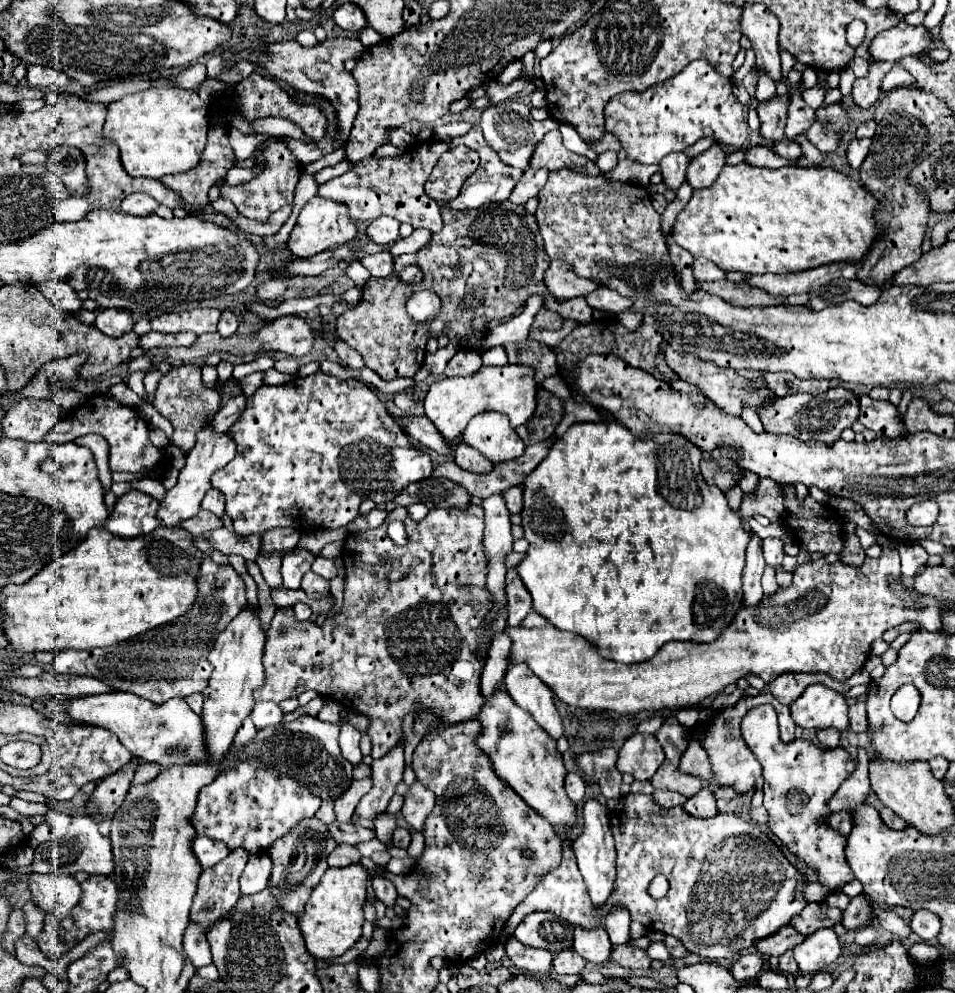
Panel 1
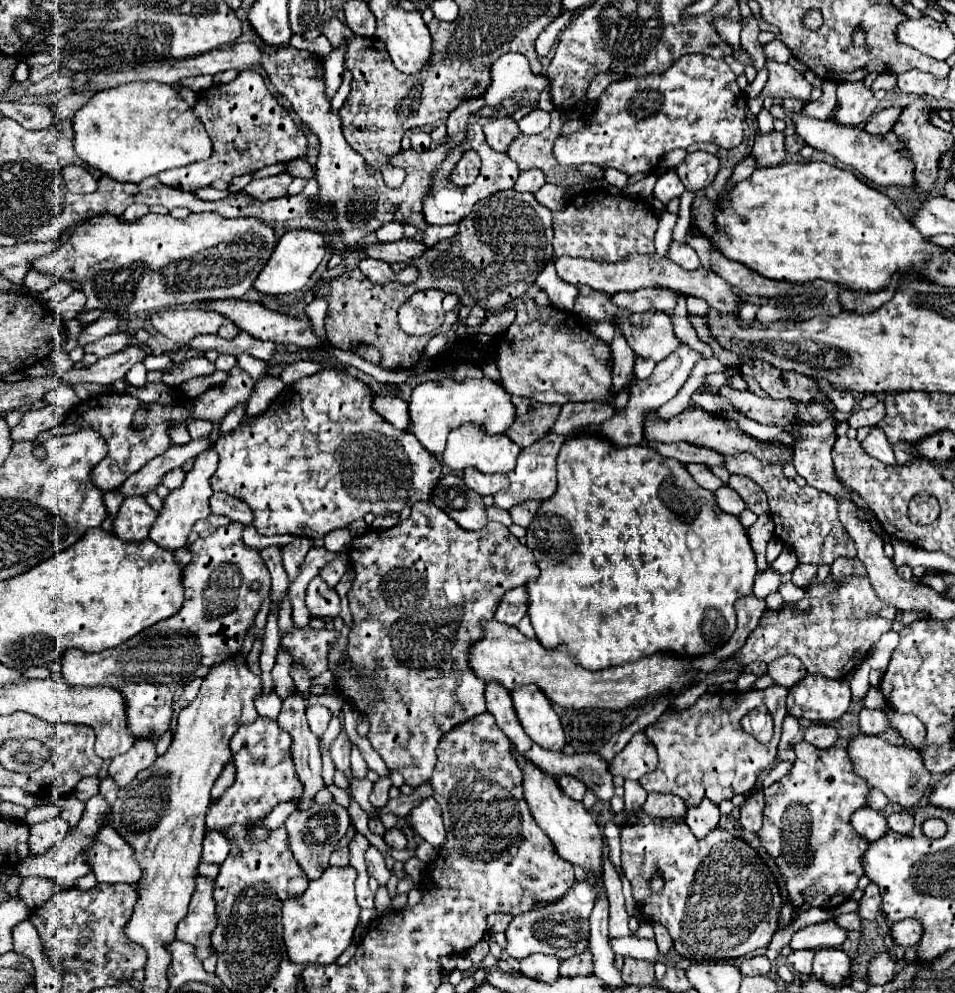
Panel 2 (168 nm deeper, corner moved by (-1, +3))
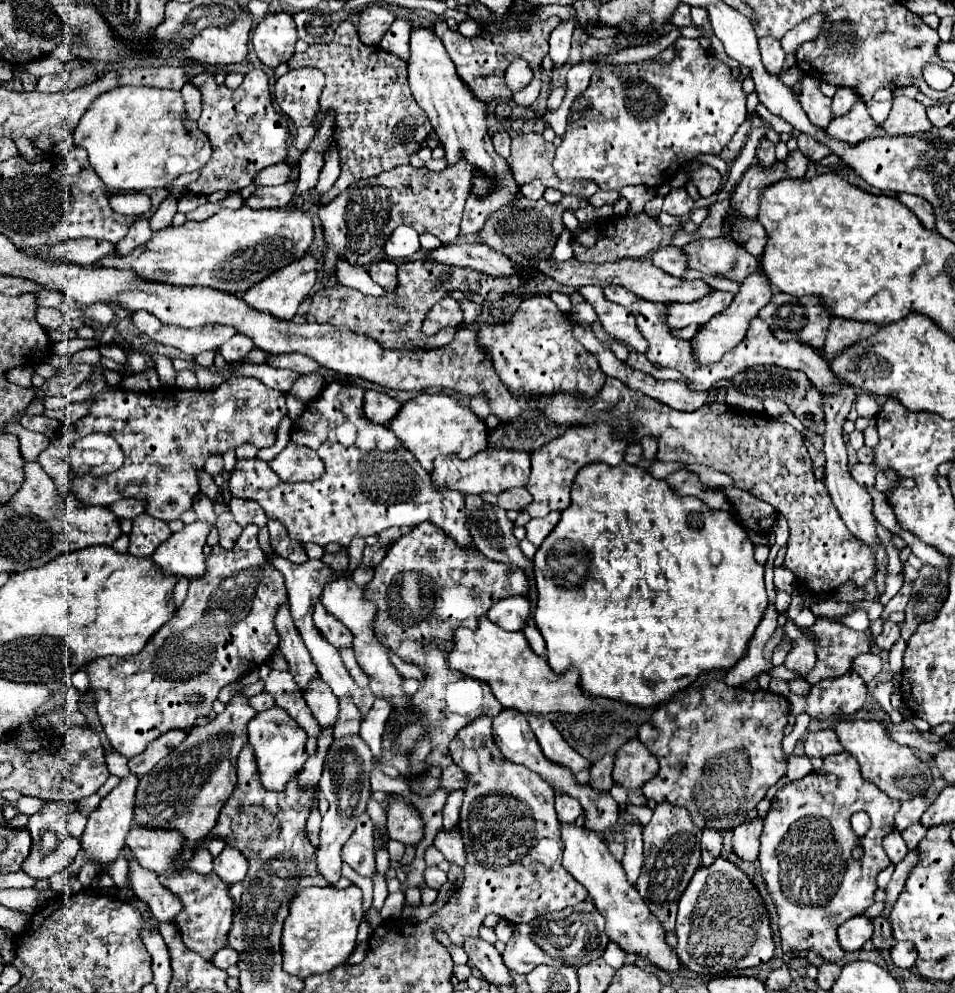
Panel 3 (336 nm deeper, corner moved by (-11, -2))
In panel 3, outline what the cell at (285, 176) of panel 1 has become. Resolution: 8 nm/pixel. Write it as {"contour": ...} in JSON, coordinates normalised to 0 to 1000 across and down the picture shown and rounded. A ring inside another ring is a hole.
{"contour":[[[321,150],[314,160],[314,177],[310,183],[310,195],[316,195],[331,187],[333,173],[339,165],[338,155]]]}

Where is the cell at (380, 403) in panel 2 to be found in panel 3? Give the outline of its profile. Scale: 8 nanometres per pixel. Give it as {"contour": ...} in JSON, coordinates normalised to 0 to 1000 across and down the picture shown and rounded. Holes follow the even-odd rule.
{"contour":[[[392,393],[383,395],[381,415],[383,415],[383,421],[387,425],[406,429],[406,425],[410,425],[410,421],[415,421],[415,413],[419,413],[419,405],[408,401],[406,397],[392,395]]]}

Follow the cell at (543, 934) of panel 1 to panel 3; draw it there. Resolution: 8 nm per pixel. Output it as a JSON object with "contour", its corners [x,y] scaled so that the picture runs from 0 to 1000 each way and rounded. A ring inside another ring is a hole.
{"contour":[[[620,906],[605,908],[595,916],[584,916],[572,922],[561,924],[555,931],[542,931],[536,939],[536,945],[530,951],[530,959],[526,961],[528,971],[534,979],[553,981],[559,973],[574,971],[574,973],[609,973],[624,965],[628,965],[635,957],[639,945],[632,939],[632,924],[624,916]]]}

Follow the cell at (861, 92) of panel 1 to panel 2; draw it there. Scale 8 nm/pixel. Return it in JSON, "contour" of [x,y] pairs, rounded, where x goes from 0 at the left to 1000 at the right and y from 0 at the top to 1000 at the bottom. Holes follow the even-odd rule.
{"contour":[[[877,84],[877,106],[873,122],[880,126],[896,128],[909,122],[909,118],[915,114],[919,102],[905,88],[905,84],[890,86],[890,84]]]}

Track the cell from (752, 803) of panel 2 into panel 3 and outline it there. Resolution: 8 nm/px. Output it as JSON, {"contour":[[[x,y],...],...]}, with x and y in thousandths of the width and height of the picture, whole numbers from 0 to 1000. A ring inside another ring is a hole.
{"contour":[[[798,824],[771,832],[766,844],[769,858],[779,866],[792,866],[796,854],[796,838],[798,838]]]}

